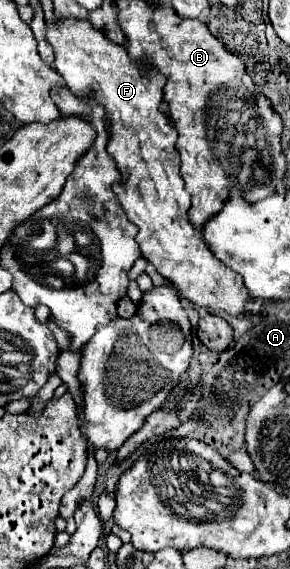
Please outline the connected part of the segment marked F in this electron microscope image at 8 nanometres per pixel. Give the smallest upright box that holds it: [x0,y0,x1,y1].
[48,20,250,314]

